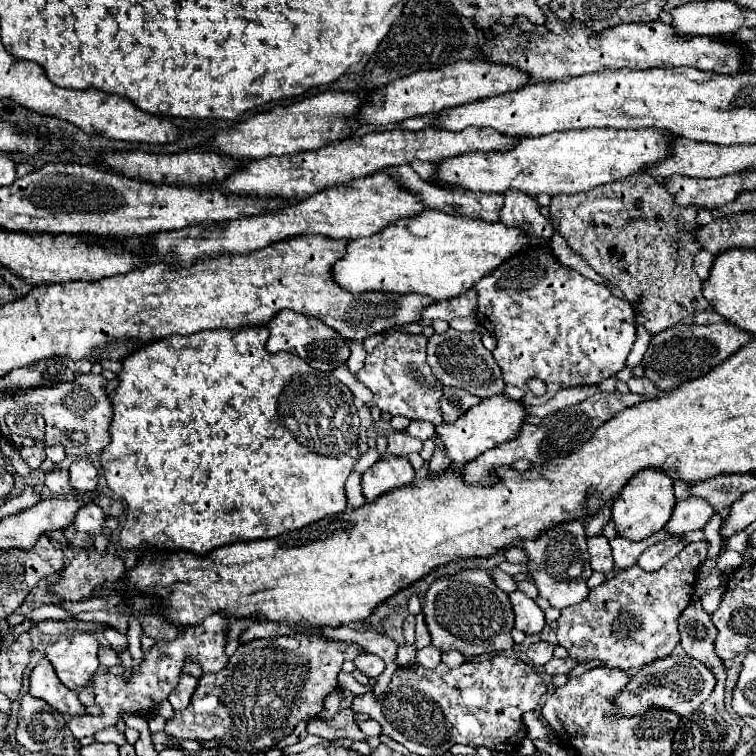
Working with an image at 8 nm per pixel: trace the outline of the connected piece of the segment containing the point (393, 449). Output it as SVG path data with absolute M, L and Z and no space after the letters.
M394 431L388 435L388 453L390 455L410 455L414 451L420 451L422 449L422 441L410 437L408 433L404 431Z

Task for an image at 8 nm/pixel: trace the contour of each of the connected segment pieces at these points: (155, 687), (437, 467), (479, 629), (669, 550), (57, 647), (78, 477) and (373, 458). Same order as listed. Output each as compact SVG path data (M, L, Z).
M214 613L214 615L206 617L206 621L200 625L200 629L188 627L174 641L156 641L156 645L150 649L150 653L144 655L140 673L132 675L130 681L124 681L120 675L98 673L94 677L92 685L96 689L96 703L100 705L102 715L98 715L98 717L94 717L94 715L72 717L68 723L68 729L72 731L72 735L76 739L94 735L96 731L100 731L108 725L114 725L122 713L138 713L144 717L150 715L154 711L154 707L174 691L174 687L182 675L182 667L184 667L186 657L192 657L194 661L198 661L202 665L204 673L216 673L218 669L222 669L228 663L228 657L224 653L226 623L228 623L226 617Z
M434 441L434 443L436 443L436 449L430 459L430 473L442 473L452 465L452 461L450 457L446 457L446 449L442 449L442 443L440 441Z
M472 569L454 577L436 581L424 597L426 625L432 635L432 645L444 651L460 651L466 657L476 657L492 651L506 651L514 647L510 635L514 627L514 611L508 593L496 587L490 573Z
M674 533L670 535L668 539L664 541L658 541L654 543L652 547L648 547L640 559L638 559L638 565L644 569L644 571L658 571L662 565L666 565L674 555L678 555L688 543L682 539L682 535Z
M74 631L46 647L46 659L58 671L58 679L72 691L88 685L98 669L100 641L92 633Z
M76 461L70 465L70 483L76 491L94 491L98 485L98 471L90 461Z
M368 449L360 459L358 459L358 463L356 463L356 471L360 471L360 473L364 473L368 467L372 467L378 459L382 459L382 455L378 453L378 449Z

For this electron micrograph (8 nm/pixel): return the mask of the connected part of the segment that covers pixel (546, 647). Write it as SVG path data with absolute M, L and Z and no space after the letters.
M540 641L540 643L530 645L528 651L526 651L526 655L528 655L530 663L534 663L534 665L546 665L546 663L550 661L552 653L554 653L554 647L556 647L556 645L552 645L552 643Z

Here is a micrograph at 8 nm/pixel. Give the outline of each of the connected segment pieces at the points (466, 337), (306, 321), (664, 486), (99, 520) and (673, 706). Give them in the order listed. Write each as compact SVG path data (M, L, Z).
M448 329L442 335L432 335L428 339L428 365L432 367L432 373L444 385L462 387L482 399L492 397L492 395L500 395L504 391L502 371L500 371L498 363L494 361L492 353L482 345L478 331L460 333L460 331Z
M282 311L278 313L268 325L270 337L266 343L266 349L270 353L278 353L278 351L286 351L292 355L302 357L310 367L324 371L324 373L332 373L338 365L346 365L348 357L350 357L350 347L346 343L346 339L336 333L332 327L324 325L320 319L310 319L298 311Z
M646 469L646 471L640 471L636 477L632 477L624 485L616 501L612 503L612 521L614 521L614 529L618 531L618 535L630 541L642 541L642 539L652 537L660 529L664 529L676 505L672 483L674 481L668 475L656 469Z
M90 503L82 509L78 509L76 519L74 519L74 527L80 533L90 533L90 535L100 535L102 527L104 527L104 513L96 503Z
M668 655L658 661L652 661L650 665L644 665L642 669L634 671L630 677L630 685L622 689L622 693L614 695L616 715L618 717L636 717L642 715L646 709L670 709L682 717L692 715L702 701L706 701L716 685L716 679L710 669L706 669L700 661L682 655Z

